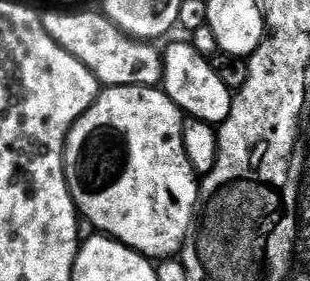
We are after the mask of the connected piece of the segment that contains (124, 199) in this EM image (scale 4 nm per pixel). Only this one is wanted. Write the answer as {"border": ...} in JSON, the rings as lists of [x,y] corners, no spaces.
{"border":[[[109,86],[100,93],[93,105],[73,124],[73,128],[67,137],[67,147],[63,153],[65,176],[69,184],[69,192],[75,201],[75,209],[86,221],[88,218],[95,225],[94,229],[98,233],[106,234],[109,238],[116,238],[121,244],[133,248],[139,254],[144,254],[146,258],[152,260],[166,260],[176,257],[184,249],[185,243],[183,241],[186,240],[187,233],[190,230],[192,233],[197,222],[197,211],[201,206],[201,182],[189,160],[189,156],[185,152],[184,125],[185,115],[183,111],[167,95],[166,90],[153,86]]]}

